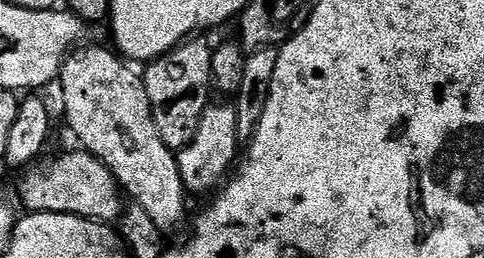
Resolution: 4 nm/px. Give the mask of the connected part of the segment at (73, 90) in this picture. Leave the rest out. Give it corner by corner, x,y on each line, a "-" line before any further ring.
74,48
61,64
59,86
61,97
65,100
65,117
69,120
69,129
81,140
80,148
84,152
100,159
117,176
117,183
127,194
128,200
143,207
161,233
171,235
185,217
187,194
177,166
177,153
169,149
163,139
159,139
159,127
155,127
151,99
147,99
147,87
142,74
138,70
136,73
133,70
136,68
122,60
112,48
85,48

